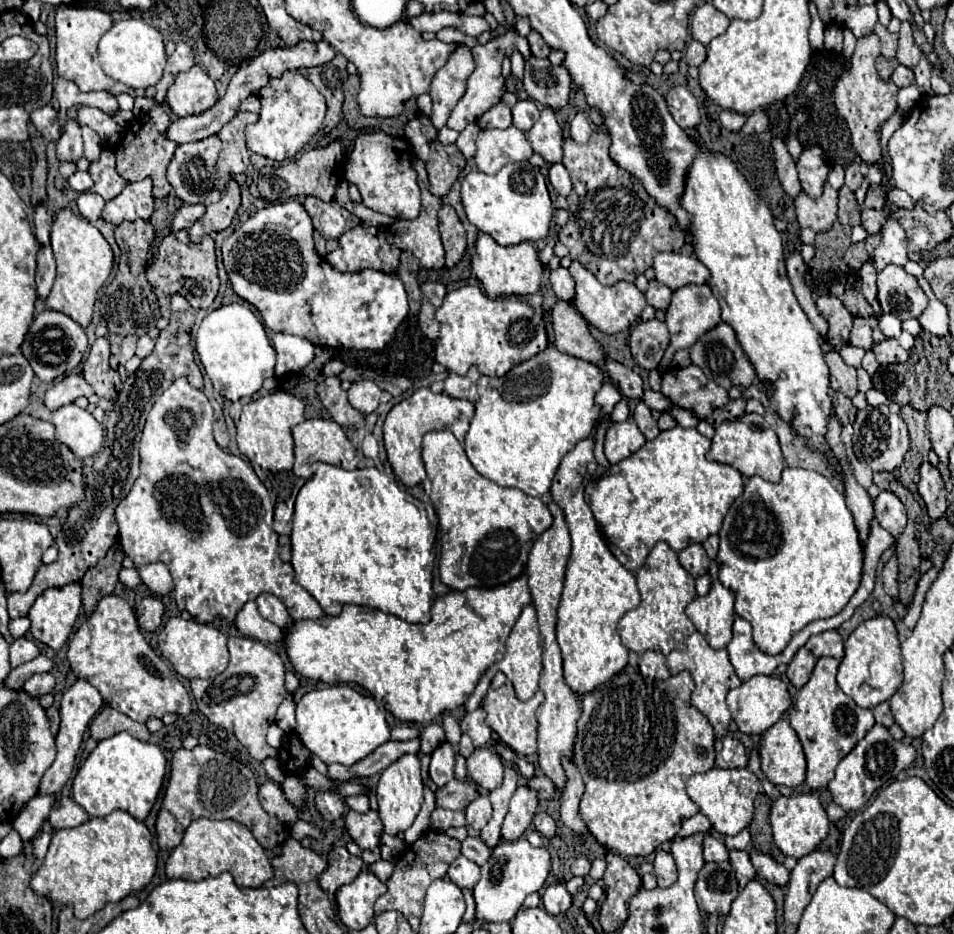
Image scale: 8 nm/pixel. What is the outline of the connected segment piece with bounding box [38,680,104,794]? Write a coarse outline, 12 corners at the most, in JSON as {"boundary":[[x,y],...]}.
{"boundary":[[84,680],[64,692],[56,760],[38,794],[56,794],[74,770],[86,726],[104,706]]}

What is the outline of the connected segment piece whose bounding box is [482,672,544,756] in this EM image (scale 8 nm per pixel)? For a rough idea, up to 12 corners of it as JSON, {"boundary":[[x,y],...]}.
{"boundary":[[496,672],[484,696],[486,724],[520,756],[536,754],[536,708]]}

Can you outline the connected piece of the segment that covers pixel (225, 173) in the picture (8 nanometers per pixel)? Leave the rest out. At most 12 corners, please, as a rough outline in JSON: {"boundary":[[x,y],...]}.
{"boundary":[[238,112],[220,132],[216,188],[248,168],[244,128],[258,114]]}

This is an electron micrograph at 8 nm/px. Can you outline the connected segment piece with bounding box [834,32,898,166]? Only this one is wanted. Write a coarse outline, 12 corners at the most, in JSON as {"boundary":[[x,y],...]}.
{"boundary":[[858,38],[834,104],[866,162],[882,166],[876,130],[898,86],[876,74],[880,38]]}

